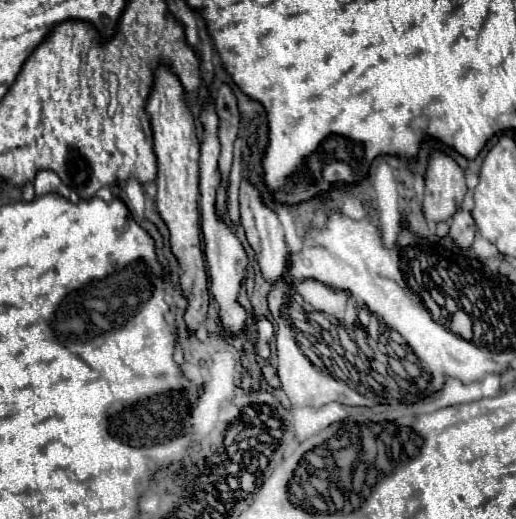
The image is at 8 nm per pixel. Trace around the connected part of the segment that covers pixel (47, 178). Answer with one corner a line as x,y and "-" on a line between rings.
42,170
36,180
34,180
34,188
36,188
36,196
44,196
44,194
60,194
64,198
70,198
70,190
68,186
62,184
62,180
50,172
50,170

